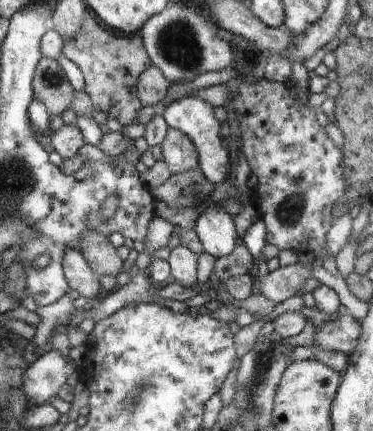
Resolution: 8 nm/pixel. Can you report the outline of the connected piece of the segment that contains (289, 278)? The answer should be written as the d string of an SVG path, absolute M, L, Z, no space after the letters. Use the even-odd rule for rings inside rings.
M298 261L295 265L278 267L273 272L261 276L260 279L253 277L253 283L263 296L279 303L290 296L295 296L311 276L312 264L307 269Z

